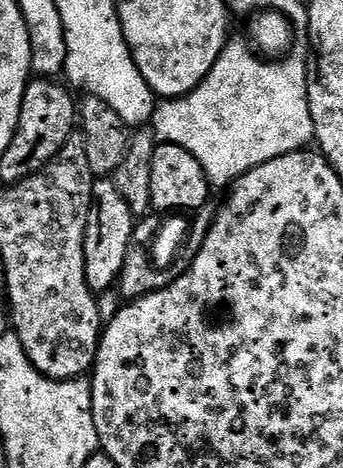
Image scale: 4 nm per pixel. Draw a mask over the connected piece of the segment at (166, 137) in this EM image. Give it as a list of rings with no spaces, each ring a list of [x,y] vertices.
[[[303,39],[301,42],[298,40],[283,58],[272,61],[264,61],[251,47],[245,51],[224,51],[206,77],[188,95],[160,102],[156,106],[150,130],[155,132],[159,143],[181,145],[181,149],[193,153],[211,185],[230,185],[265,161],[306,150],[315,140],[307,87],[308,56],[308,42]]]

